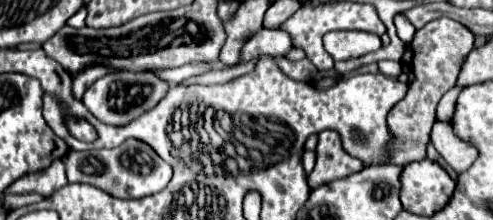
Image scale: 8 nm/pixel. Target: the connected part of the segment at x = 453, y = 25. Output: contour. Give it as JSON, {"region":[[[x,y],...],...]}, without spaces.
{"region":[[[448,17],[430,21],[416,31],[412,43],[402,55],[402,71],[410,77],[410,95],[396,103],[388,115],[388,127],[394,133],[392,159],[394,165],[406,165],[412,161],[422,161],[426,157],[426,143],[430,141],[430,129],[436,121],[436,105],[440,97],[454,87],[466,55],[474,47],[474,35]]]}

